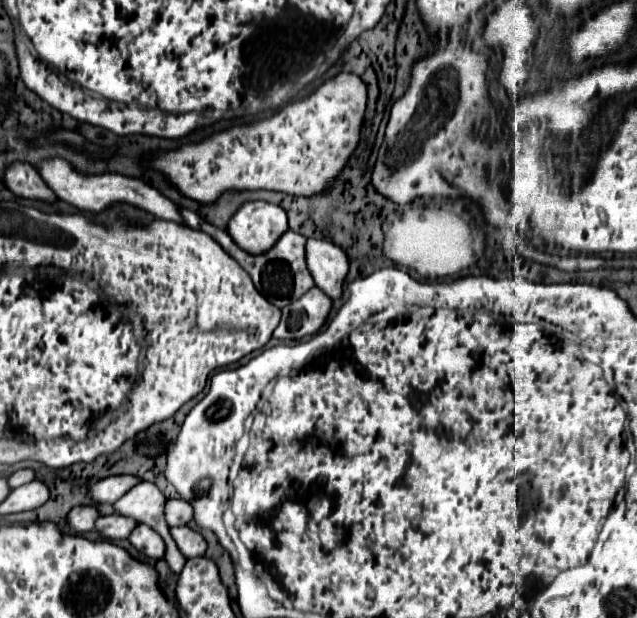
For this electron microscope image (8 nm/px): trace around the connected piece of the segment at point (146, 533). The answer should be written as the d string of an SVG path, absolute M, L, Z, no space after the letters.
M145 524L137 526L137 528L131 532L129 540L131 540L131 544L133 544L139 552L143 552L143 554L149 556L149 558L163 558L163 556L165 556L165 542L163 542L163 538L161 538L153 528L149 528L149 526L145 526Z

